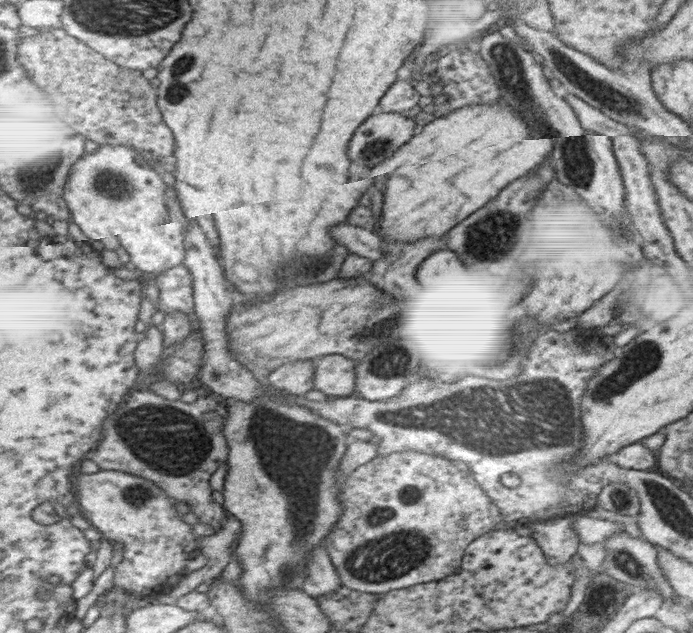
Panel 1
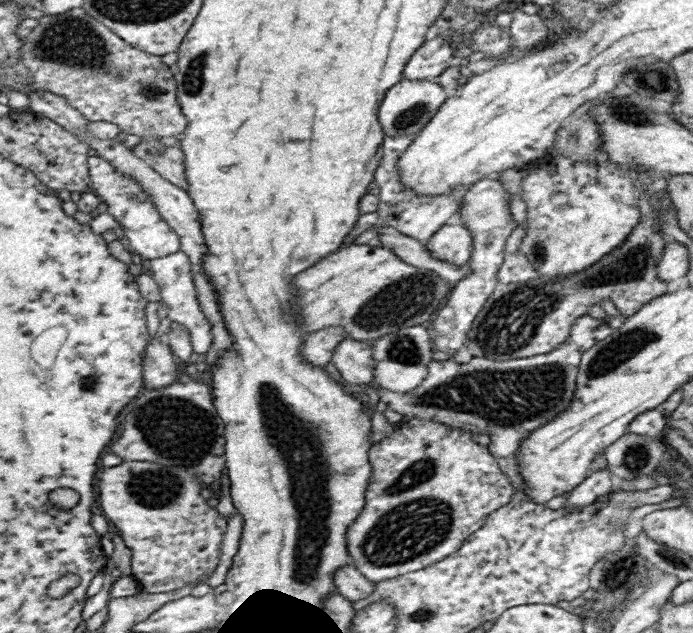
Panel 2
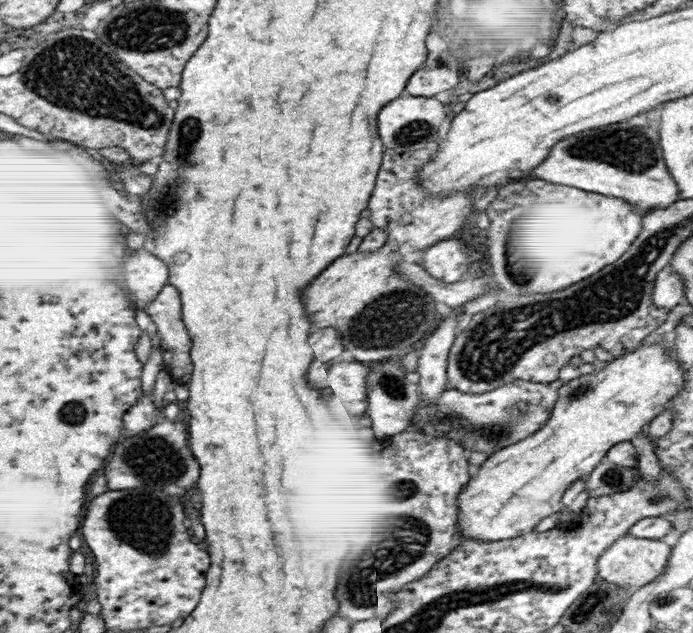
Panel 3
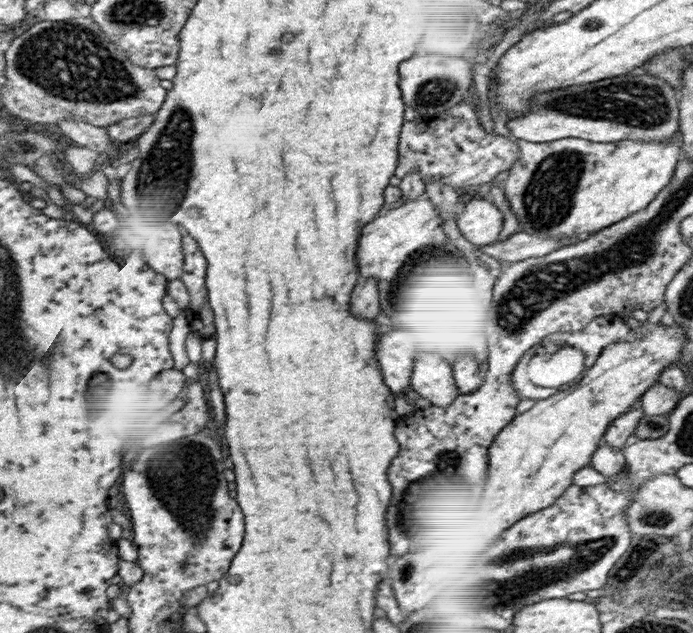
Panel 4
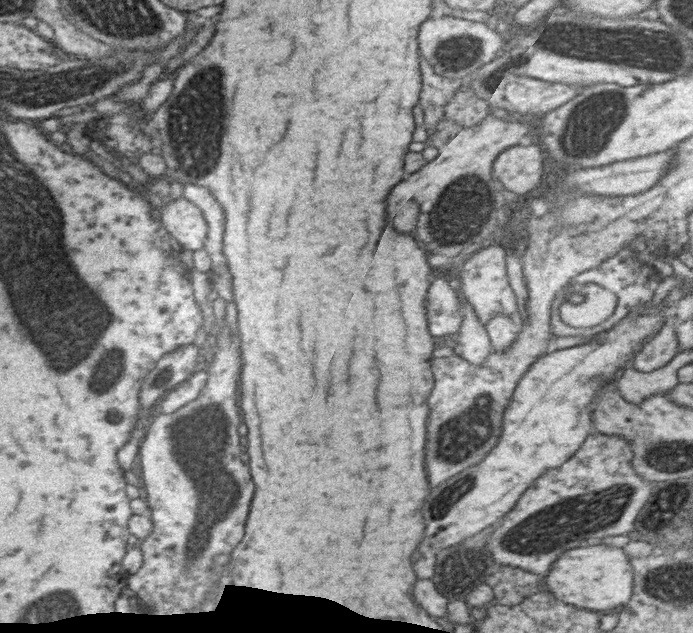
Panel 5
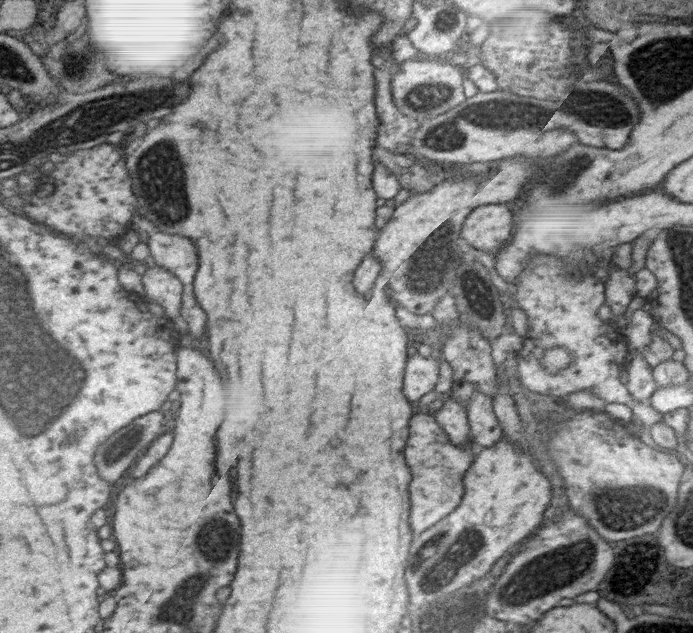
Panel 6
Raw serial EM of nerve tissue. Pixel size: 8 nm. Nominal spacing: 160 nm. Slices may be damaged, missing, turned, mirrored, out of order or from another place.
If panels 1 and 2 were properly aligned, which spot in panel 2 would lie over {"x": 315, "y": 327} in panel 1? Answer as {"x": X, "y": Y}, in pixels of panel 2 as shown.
{"x": 318, "y": 312}

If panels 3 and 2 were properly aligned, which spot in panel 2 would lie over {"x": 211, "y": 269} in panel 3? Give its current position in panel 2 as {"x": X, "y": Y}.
{"x": 220, "y": 234}

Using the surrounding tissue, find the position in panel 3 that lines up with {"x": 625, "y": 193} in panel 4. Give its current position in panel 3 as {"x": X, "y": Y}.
{"x": 603, "y": 239}

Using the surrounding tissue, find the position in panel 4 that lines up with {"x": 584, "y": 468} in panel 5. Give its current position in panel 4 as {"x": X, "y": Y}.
{"x": 557, "y": 525}

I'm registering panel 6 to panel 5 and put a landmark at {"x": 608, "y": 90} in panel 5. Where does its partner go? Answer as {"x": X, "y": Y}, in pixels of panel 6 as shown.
{"x": 573, "y": 147}

